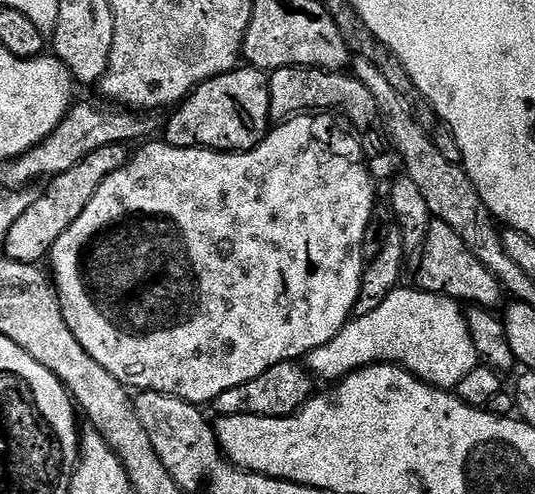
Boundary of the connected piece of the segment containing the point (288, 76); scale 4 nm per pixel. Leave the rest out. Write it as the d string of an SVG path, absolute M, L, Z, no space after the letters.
M280 67L269 75L269 117L274 124L285 122L295 115L306 113L336 113L338 116L346 115L349 123L358 132L365 131L373 122L378 122L379 112L375 97L371 97L371 89L363 85L356 75L345 71L324 71L318 67Z

